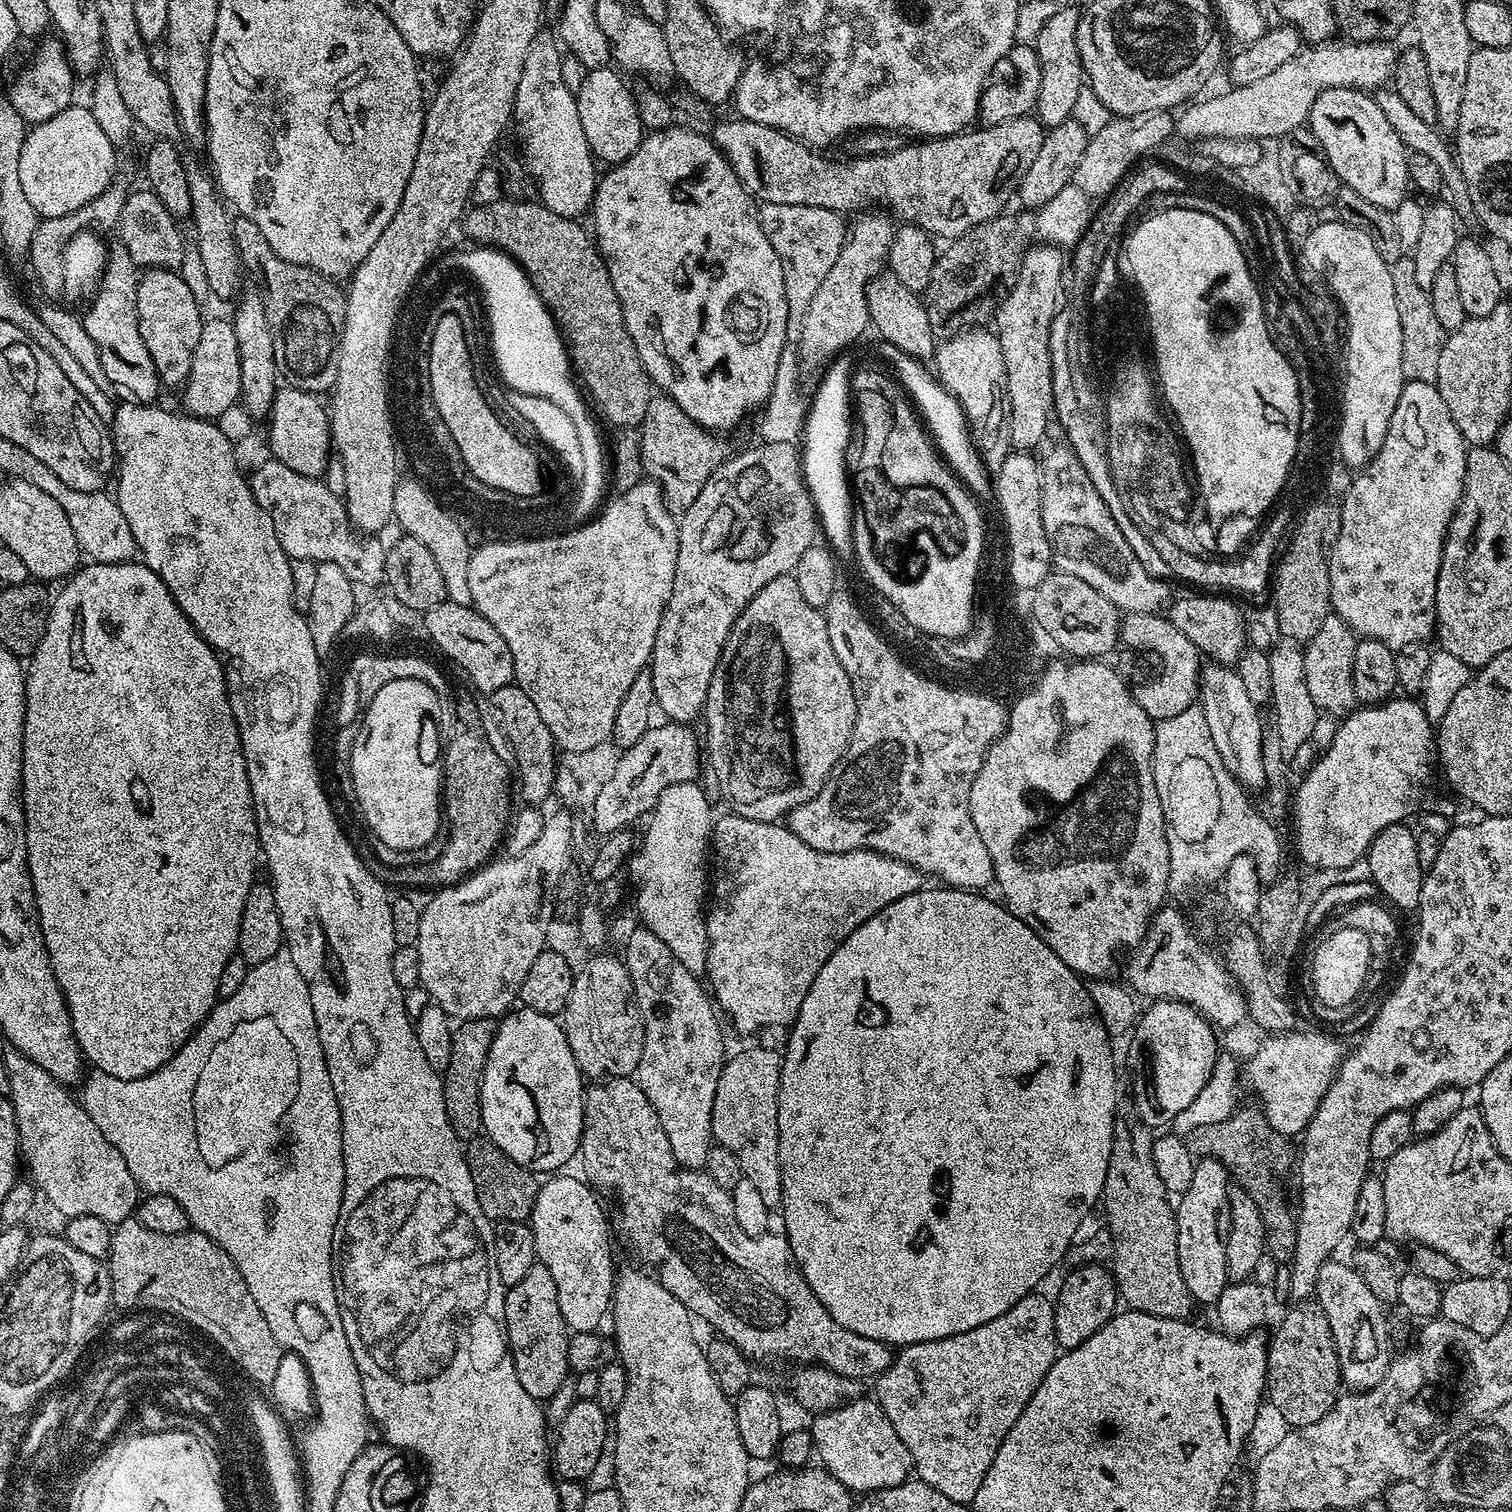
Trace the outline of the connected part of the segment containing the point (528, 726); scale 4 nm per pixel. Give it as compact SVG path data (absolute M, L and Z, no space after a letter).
M514 682L491 692L487 700L487 707L500 720L501 728L510 744L510 750L513 751L514 776L518 781L519 799L521 796L524 799L523 803L528 806L543 805L543 800L548 795L550 797L553 795L558 771L558 765L556 765L558 745L556 739L550 734L550 726L542 722L542 714L538 714L534 702L530 702L530 694L526 694L526 690L522 690Z

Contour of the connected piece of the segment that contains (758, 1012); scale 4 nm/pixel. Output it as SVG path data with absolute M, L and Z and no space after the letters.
M727 814L715 821L712 826L711 851L714 853L714 883L710 888L710 907L707 909L706 917L708 924L708 967L706 969L706 980L710 985L711 995L718 1005L719 1011L732 1019L732 1024L740 1032L756 1032L759 1028L768 1028L771 1024L784 1024L791 1026L796 1021L798 1010L802 1010L802 1002L806 999L806 994L810 990L814 978L818 978L818 970L826 966L826 958L866 922L878 910L890 906L898 898L906 894L914 894L922 887L922 874L917 868L911 868L906 862L895 860L889 856L884 856L880 852L870 850L850 850L849 852L823 852L814 850L814 846L806 846L798 834L794 834L780 822L770 820L751 820L742 818L735 814Z

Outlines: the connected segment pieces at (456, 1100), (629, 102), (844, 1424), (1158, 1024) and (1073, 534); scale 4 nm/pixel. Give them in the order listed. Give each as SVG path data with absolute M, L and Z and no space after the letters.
M490 1017L477 1018L476 1023L460 1026L452 1029L452 1045L450 1046L450 1066L442 1074L444 1081L444 1097L446 1098L446 1114L454 1134L462 1142L467 1142L482 1132L482 1082L486 1070L486 1058L490 1054L490 1046L494 1042L497 1021Z
M612 66L593 68L583 74L584 81L574 93L578 116L582 120L583 133L586 134L589 148L597 161L605 160L605 165L608 166L620 164L626 158L630 158L634 150L638 150L646 135L633 89L624 85L623 78L619 76L621 73Z
M859 1398L838 1408L821 1412L811 1421L812 1447L819 1463L838 1482L856 1494L871 1494L883 1488L893 1488L909 1479L912 1459L902 1446L890 1418L875 1399Z
M1152 1000L1149 1003L1149 1008L1144 1008L1139 1013L1138 1023L1134 1028L1134 1035L1136 1037L1132 1040L1132 1049L1128 1052L1128 1064L1132 1067L1132 1104L1136 1116L1145 1124L1148 1128L1153 1130L1160 1130L1159 1128L1165 1124L1165 1126L1171 1125L1174 1118L1178 1118L1178 1114L1182 1114L1182 1110L1186 1110L1186 1106L1190 1106L1190 1102L1194 1102L1194 1098L1198 1098L1198 1093L1201 1092L1202 1086L1206 1086L1206 1082L1210 1078L1210 1074L1214 1066L1216 1065L1216 1057L1218 1055L1218 1049L1216 1049L1216 1035L1218 1035L1217 1029L1203 1016L1197 1008L1191 1008L1189 1004L1184 1004L1180 1000Z
M1067 446L1052 448L1044 457L1039 457L1038 463L1042 526L1053 565L1059 571L1074 574L1074 578L1082 578L1082 582L1094 586L1094 590L1098 590L1102 598L1110 598L1121 613L1159 613L1170 600L1168 588L1164 585L1167 583L1161 577L1151 576L1146 566L1138 562L1134 550L1130 550L1130 542L1122 538L1118 522L1114 522L1110 510L1106 510L1106 502L1102 502L1082 462L1078 462L1078 454Z

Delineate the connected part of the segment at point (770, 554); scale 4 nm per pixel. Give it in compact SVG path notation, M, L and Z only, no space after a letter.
M760 442L757 448L748 448L741 456L729 455L724 463L714 470L714 474L702 486L702 494L694 498L694 506L690 506L679 517L678 520L678 566L676 567L676 577L674 578L674 590L672 597L668 599L666 610L662 614L662 622L658 626L658 634L654 638L654 650L650 661L650 671L654 682L654 694L656 695L656 708L664 711L669 721L673 724L691 725L696 720L701 719L706 702L706 694L710 690L710 678L714 678L714 670L718 666L718 658L724 649L724 643L728 641L728 635L736 620L742 614L742 610L766 586L766 582L774 582L774 578L795 573L798 566L798 558L806 554L813 544L818 540L818 519L815 502L812 501L811 491L807 482L804 481L804 474L801 468L801 449L795 444L786 442Z

